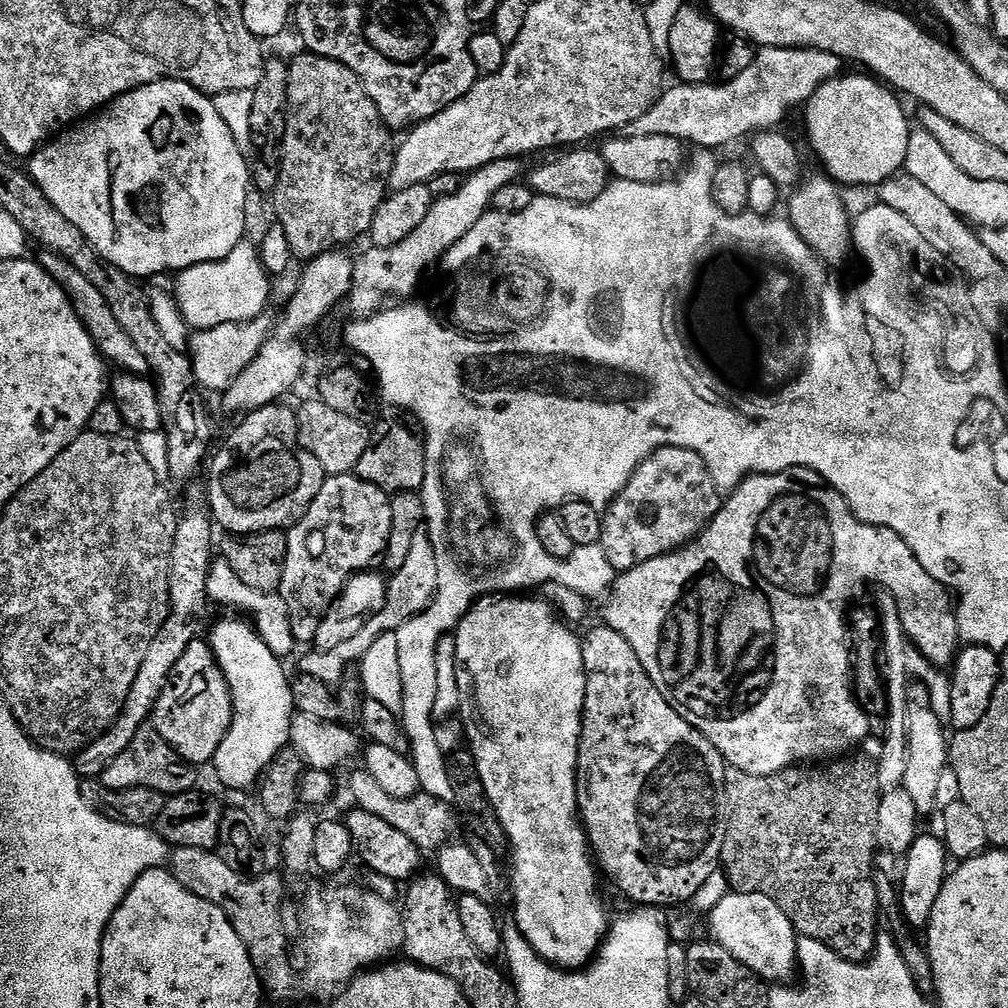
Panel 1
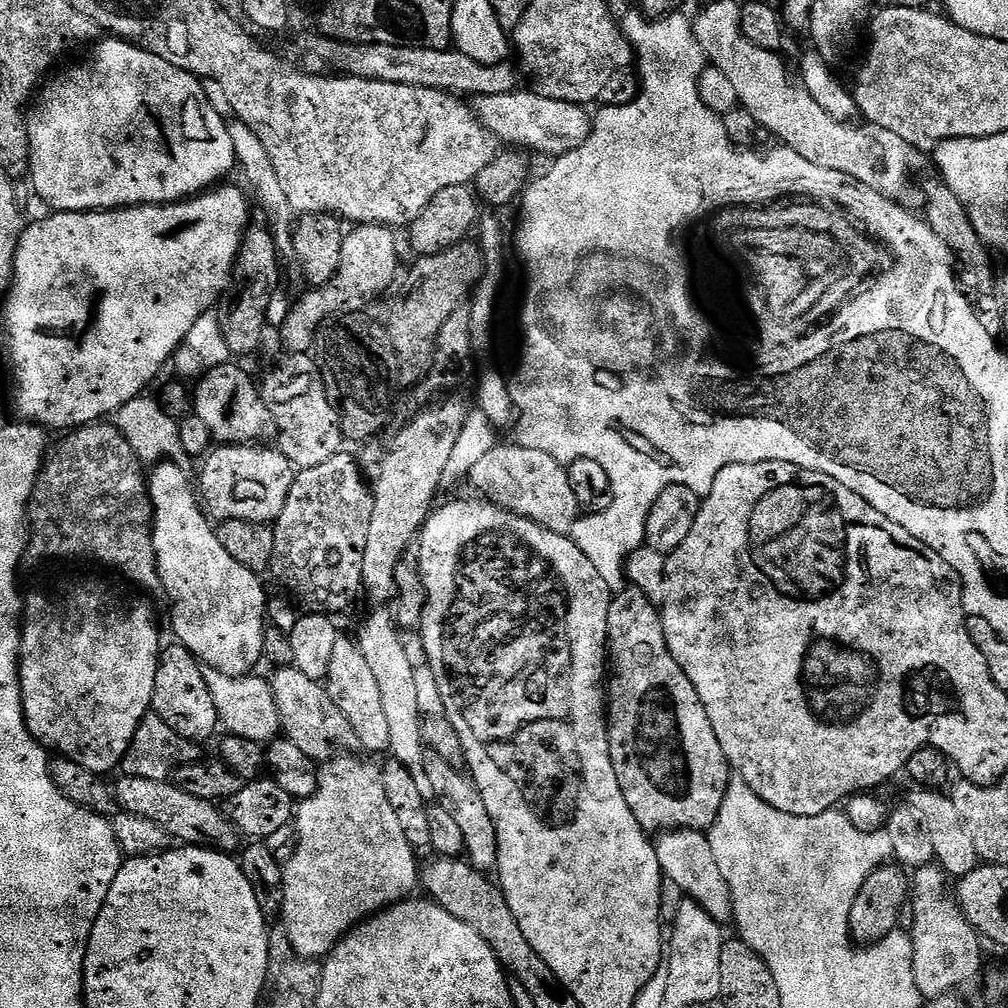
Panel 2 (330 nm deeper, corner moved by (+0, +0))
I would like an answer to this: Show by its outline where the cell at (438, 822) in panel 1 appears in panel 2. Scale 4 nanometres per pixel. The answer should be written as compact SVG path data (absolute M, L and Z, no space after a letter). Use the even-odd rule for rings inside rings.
M295 666L276 668L270 676L274 690L274 702L278 704L278 718L283 735L302 754L306 754L317 762L327 762L332 759L334 750L356 750L360 748L358 738L346 722L346 714L334 706L334 698L330 698L327 687L314 678L306 678Z

